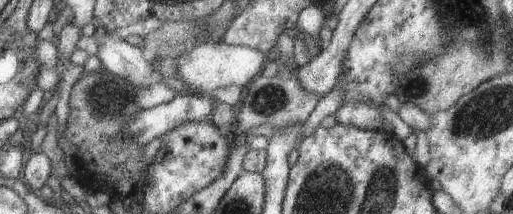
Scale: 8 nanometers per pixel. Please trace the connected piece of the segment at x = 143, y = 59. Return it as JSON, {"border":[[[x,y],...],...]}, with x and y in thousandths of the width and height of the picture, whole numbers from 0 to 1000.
{"border":[[[224,150],[197,159],[185,262],[197,318],[269,402],[290,402],[304,383],[292,280],[271,234],[236,187]]]}

